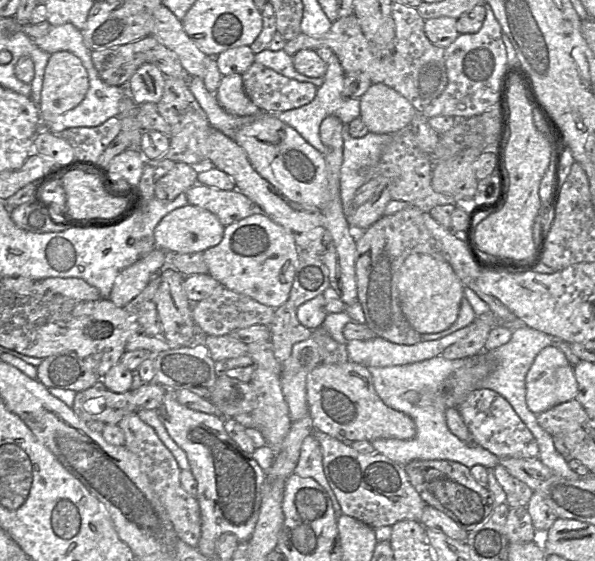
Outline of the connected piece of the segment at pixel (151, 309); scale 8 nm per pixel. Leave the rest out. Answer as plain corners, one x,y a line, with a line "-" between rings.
160,276
153,277
146,288
123,307
139,324
140,333
151,337
163,335
163,326
155,301
160,281

